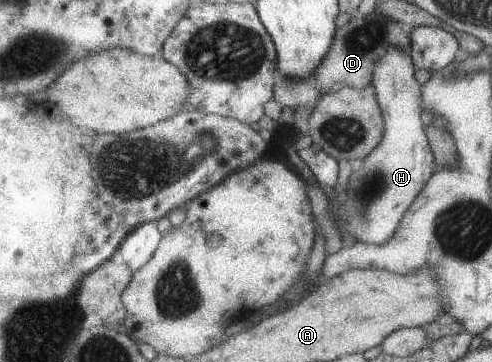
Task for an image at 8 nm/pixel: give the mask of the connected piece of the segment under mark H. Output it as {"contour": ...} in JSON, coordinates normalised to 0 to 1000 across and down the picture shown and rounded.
{"contour":[[[815,133],[795,138],[762,191],[758,235],[783,340],[778,390],[707,494],[699,599],[726,669],[785,674],[807,644],[821,594],[848,555],[882,481],[888,448],[866,370],[868,309],[860,298],[860,254],[846,224],[839,155]]]}

